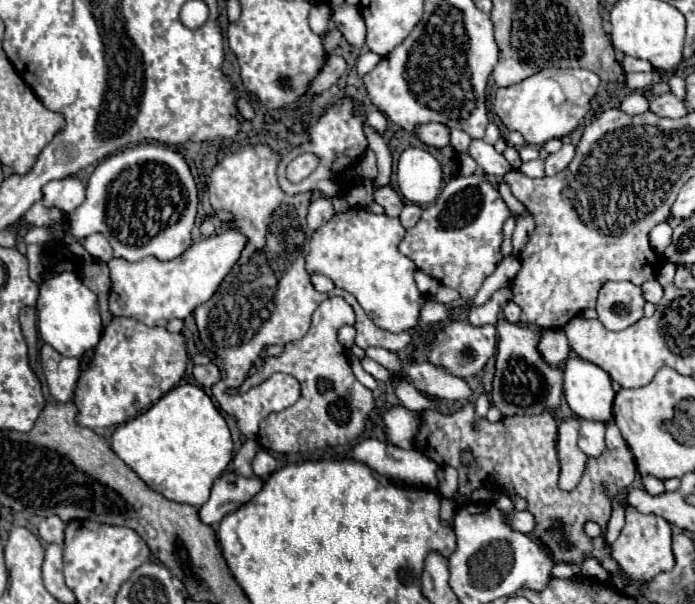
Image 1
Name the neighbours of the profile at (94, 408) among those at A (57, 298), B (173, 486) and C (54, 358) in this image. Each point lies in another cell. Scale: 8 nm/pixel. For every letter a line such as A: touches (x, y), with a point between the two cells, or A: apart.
A: touches (99, 339)
B: touches (144, 410)
C: touches (75, 385)

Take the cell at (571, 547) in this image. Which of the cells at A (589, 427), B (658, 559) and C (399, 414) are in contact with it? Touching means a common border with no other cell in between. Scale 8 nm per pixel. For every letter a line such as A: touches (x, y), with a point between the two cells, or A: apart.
A: touches (605, 444)
B: touches (615, 559)
C: touches (417, 429)

